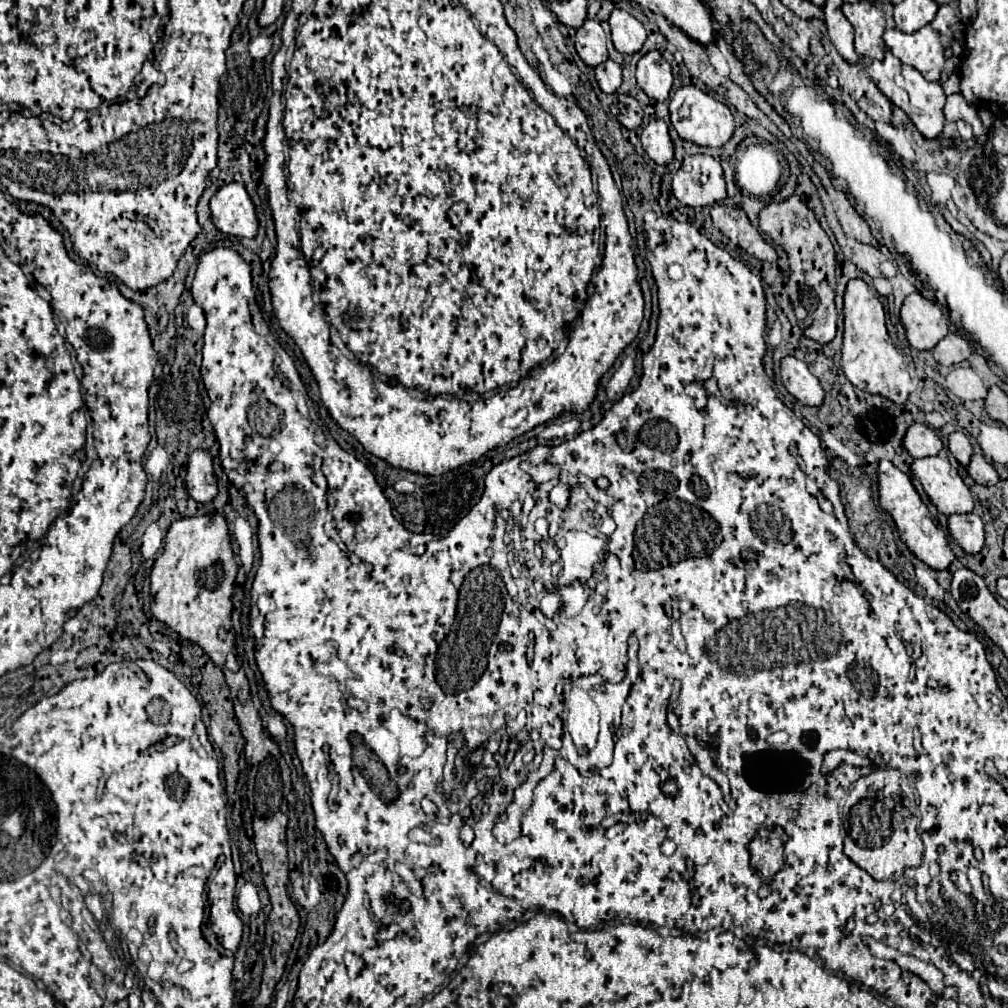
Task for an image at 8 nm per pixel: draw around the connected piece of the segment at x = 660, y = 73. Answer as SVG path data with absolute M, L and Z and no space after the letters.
M648 52L638 60L636 66L638 86L654 100L664 102L672 90L672 68L660 52Z

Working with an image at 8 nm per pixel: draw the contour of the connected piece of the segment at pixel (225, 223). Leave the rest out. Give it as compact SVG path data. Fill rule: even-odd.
M238 182L222 186L210 198L210 218L214 226L224 234L254 238L258 232L258 218L254 204L244 184Z

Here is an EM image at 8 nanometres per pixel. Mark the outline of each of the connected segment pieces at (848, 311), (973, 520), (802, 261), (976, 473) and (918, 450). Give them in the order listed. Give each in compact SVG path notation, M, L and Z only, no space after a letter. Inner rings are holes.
M860 278L850 280L844 292L844 344L840 364L846 378L856 388L870 394L880 394L894 404L904 404L910 392L914 392L918 386L918 376L912 358L898 352L886 332L886 314L882 302Z
M950 514L948 516L948 532L952 524L952 538L960 544L964 552L978 554L984 548L984 524L980 516L970 514Z
M796 196L780 204L766 206L758 218L760 218L762 232L768 234L774 240L774 244L782 246L784 252L788 254L788 262L790 262L788 294L798 324L804 330L804 336L820 344L828 344L836 336L836 318L838 318L834 306L836 254L830 238L820 228L814 212Z
M974 454L968 468L970 470L970 478L978 484L984 484L984 486L994 486L998 482L998 474L994 470L994 466L982 456L982 454Z
M912 424L904 434L902 446L912 458L926 458L926 456L936 456L942 450L942 440L930 426Z

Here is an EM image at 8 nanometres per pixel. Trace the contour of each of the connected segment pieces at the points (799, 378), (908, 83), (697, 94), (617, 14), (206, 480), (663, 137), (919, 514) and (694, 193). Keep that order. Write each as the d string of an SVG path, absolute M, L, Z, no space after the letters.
M784 356L780 362L780 374L782 374L782 384L796 400L800 400L806 406L822 404L824 390L818 378L808 370L808 366L802 360L794 356Z
M888 48L884 52L886 52L884 60L874 60L872 66L868 68L870 78L874 80L874 84L882 90L882 94L892 104L896 104L898 108L902 108L910 116L914 126L926 138L938 138L942 134L942 128L944 128L942 108L944 108L944 102L946 102L946 94L944 94L940 82L928 82L916 68L902 64L896 56L892 56L892 52Z
M682 86L674 92L674 96L670 100L670 120L682 140L698 144L698 146L720 148L734 134L734 130L732 130L734 122L732 122L730 108L724 102L716 100L714 96L698 90L696 86Z
M612 10L608 22L612 30L612 42L618 52L636 54L642 48L646 40L646 30L634 16L624 10Z
M196 450L188 460L188 476L186 476L186 488L188 494L200 502L206 504L218 494L216 476L212 468L212 458L204 450Z
M652 120L642 130L642 146L644 152L656 162L656 164L670 164L674 158L672 140L668 134L668 126L664 120Z
M880 460L878 464L878 494L880 506L894 518L900 540L908 546L908 550L930 568L946 570L952 564L954 554L948 546L944 530L930 518L926 504L920 500L916 488L912 486L912 480L904 472L900 472L890 460Z
M706 154L684 158L680 170L672 178L672 192L690 208L722 202L726 198L726 182L720 162Z

